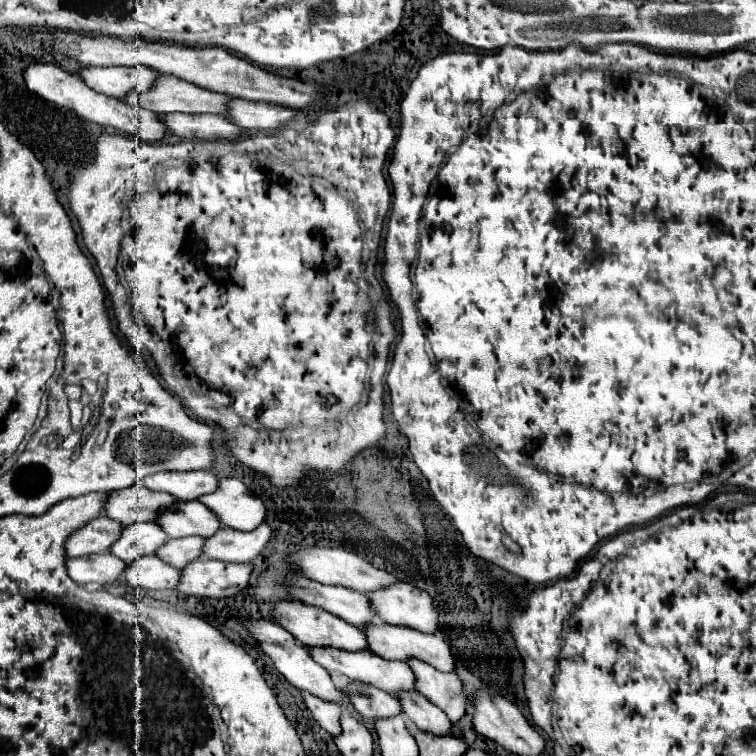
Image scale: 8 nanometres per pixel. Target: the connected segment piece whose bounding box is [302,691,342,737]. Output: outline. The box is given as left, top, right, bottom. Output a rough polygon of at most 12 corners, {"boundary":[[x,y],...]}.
{"boundary":[[310,693],[304,703],[332,737],[338,737],[342,707]]}

